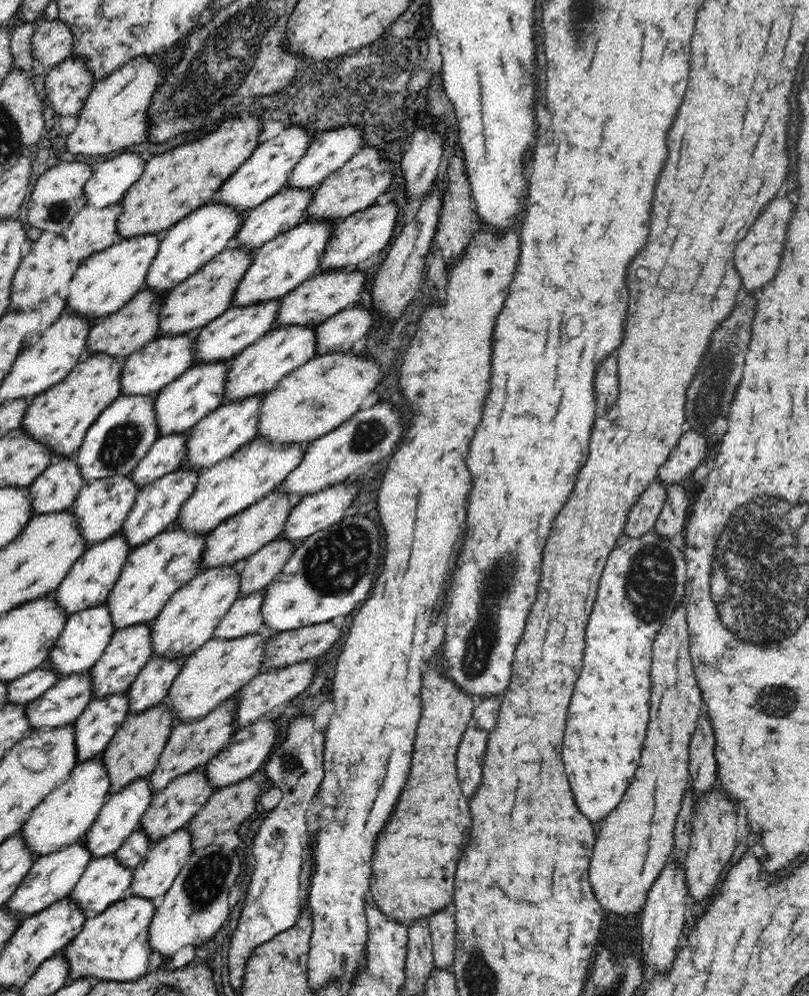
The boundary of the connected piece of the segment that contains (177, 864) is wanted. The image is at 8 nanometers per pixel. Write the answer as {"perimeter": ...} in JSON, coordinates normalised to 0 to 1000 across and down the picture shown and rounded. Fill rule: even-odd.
{"perimeter":[[[230,827],[225,831],[214,833],[198,845],[188,847],[178,864],[167,870],[167,884],[162,898],[188,903],[192,910],[198,911],[199,905],[203,904],[203,898],[210,895],[213,888],[242,854],[239,851],[240,844],[237,843],[240,843],[240,838],[235,834],[235,828]]]}

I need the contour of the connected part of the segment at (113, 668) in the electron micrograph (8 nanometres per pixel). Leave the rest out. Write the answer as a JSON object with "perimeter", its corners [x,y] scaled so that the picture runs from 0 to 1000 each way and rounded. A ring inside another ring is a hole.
{"perimeter":[[[187,624],[158,628],[147,631],[141,637],[137,647],[129,653],[126,661],[114,669],[114,688],[116,688],[116,701],[143,697],[158,693],[168,683],[168,679],[182,665],[189,660],[190,649]]]}

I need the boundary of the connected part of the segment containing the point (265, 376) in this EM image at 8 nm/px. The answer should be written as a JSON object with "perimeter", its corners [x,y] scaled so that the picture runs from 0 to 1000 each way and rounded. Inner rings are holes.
{"perimeter":[[[357,325],[339,328],[331,335],[321,338],[314,345],[304,348],[286,361],[286,373],[281,383],[279,404],[299,402],[314,396],[336,393],[357,374],[375,367],[391,357],[393,351],[392,326]]]}

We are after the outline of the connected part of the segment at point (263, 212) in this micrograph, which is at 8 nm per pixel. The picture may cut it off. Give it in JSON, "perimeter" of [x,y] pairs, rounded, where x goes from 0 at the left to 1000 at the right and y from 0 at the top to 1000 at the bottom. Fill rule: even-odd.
{"perimeter":[[[356,188],[342,193],[339,197],[331,198],[324,205],[315,207],[307,212],[299,223],[299,228],[294,231],[294,235],[284,246],[292,248],[309,248],[309,250],[319,251],[328,243],[341,239],[345,235],[352,234],[355,231],[363,229],[378,220],[378,211],[383,209],[386,201],[388,201],[388,191],[386,188]]]}

